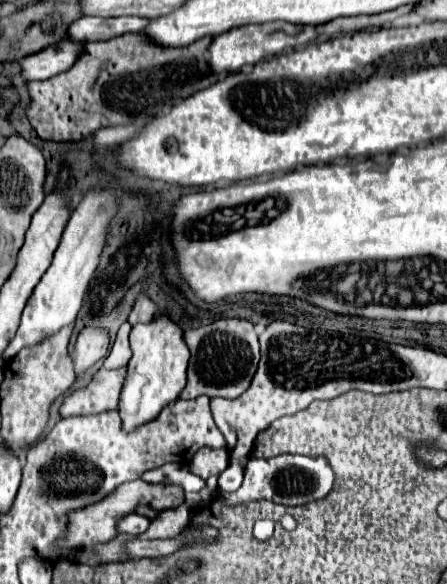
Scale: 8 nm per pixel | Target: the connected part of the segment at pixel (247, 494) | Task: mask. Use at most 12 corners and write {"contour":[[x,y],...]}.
{"contour":[[324,457],[250,459],[228,503],[306,505],[334,485]]}

